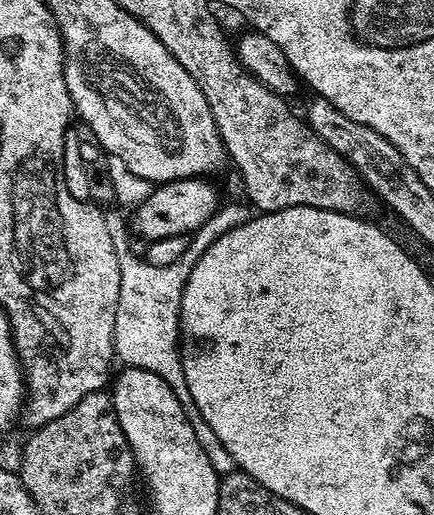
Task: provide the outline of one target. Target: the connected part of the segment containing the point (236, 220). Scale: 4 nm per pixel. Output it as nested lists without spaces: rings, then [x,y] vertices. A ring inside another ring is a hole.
[[[245,203],[242,204],[230,204],[227,206],[219,207],[218,211],[215,212],[214,216],[208,220],[204,224],[202,228],[199,228],[197,232],[193,233],[192,239],[187,243],[186,252],[179,257],[178,260],[172,262],[170,265],[152,265],[151,268],[142,268],[145,263],[145,259],[141,255],[136,255],[135,258],[130,259],[130,256],[126,256],[125,261],[125,269],[122,272],[122,281],[119,284],[119,300],[122,301],[122,308],[126,308],[126,312],[138,312],[138,308],[142,308],[142,316],[126,316],[126,324],[130,324],[130,328],[126,328],[126,332],[122,332],[122,336],[114,336],[114,350],[115,352],[122,348],[122,352],[126,352],[126,348],[130,348],[130,356],[126,356],[126,358],[122,361],[122,364],[126,363],[127,360],[134,360],[134,363],[131,365],[132,368],[143,368],[144,370],[152,370],[156,374],[160,374],[160,378],[164,378],[167,382],[173,385],[175,388],[181,385],[181,373],[182,373],[182,362],[178,356],[178,332],[180,332],[180,325],[179,325],[179,312],[181,310],[181,302],[182,302],[182,292],[185,290],[186,280],[189,277],[190,271],[192,271],[194,264],[197,262],[199,256],[203,254],[203,252],[208,249],[212,243],[217,239],[218,236],[224,235],[226,231],[230,228],[234,228],[238,225],[241,225],[243,221],[247,219],[248,213],[246,213],[247,205]],[[170,280],[174,280],[174,288],[180,289],[182,292],[174,292],[174,300],[170,300],[170,296],[166,296],[166,292],[170,292]]]

